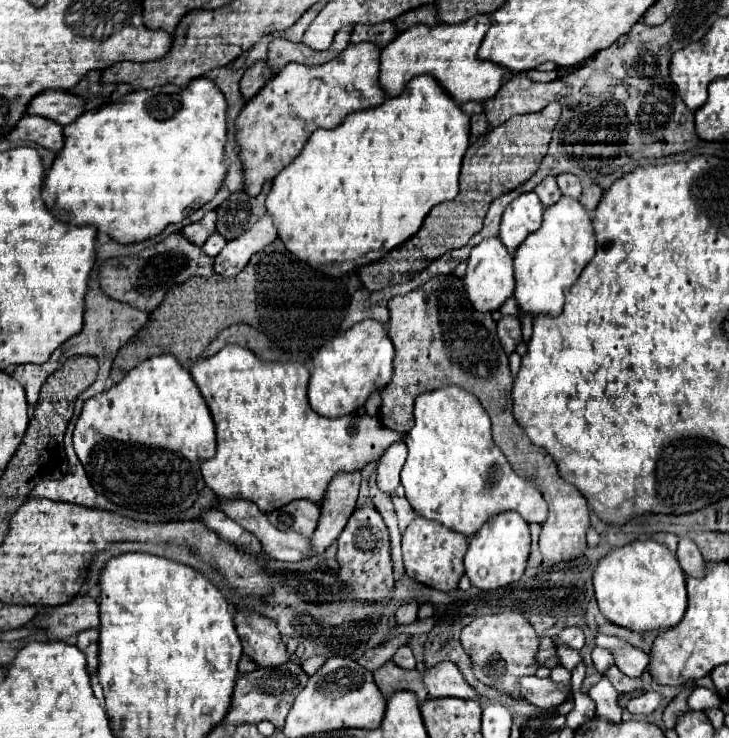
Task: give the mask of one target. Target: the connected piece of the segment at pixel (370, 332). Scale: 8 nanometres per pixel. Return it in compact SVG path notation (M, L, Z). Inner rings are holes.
M363 320L329 340L313 358L313 372L309 378L309 404L311 408L325 418L339 418L353 414L363 408L367 398L385 388L393 376L395 348L391 338L385 332L385 326L377 320Z

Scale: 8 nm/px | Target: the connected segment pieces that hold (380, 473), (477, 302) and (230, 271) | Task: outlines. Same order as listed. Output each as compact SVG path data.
M403 440L391 444L385 450L385 454L379 458L379 464L377 464L377 486L379 486L379 490L383 490L387 494L395 492L395 488L401 484L399 472L405 464L405 458L407 458L407 446Z
M499 236L485 238L481 244L477 244L471 250L471 256L467 260L467 274L463 278L465 282L465 292L479 312L493 312L497 310L507 298L513 296L515 292L515 272L513 272L513 256L501 244Z
M265 214L239 238L233 238L225 244L225 248L215 256L215 272L225 278L239 274L247 266L249 258L255 252L269 246L275 238L277 238L275 222L269 214Z

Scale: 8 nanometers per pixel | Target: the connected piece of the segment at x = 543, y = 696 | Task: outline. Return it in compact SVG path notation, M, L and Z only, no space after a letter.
M523 676L519 682L519 698L523 702L529 702L541 710L549 710L553 706L559 706L565 702L565 696L569 694L569 688L563 684L555 684L549 678L537 678L537 676Z

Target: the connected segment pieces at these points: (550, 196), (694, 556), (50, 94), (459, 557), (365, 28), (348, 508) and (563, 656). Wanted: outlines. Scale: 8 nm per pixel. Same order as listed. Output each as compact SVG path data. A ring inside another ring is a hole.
M547 176L537 188L535 188L537 196L541 198L543 206L549 206L549 204L555 204L561 196L561 190L557 188L557 182L555 182L555 176Z
M687 536L679 538L677 560L679 560L685 574L689 574L689 576L701 576L703 574L705 560L703 560L697 544L693 544L693 540L689 540Z
M45 90L31 100L27 114L51 118L63 126L71 124L85 112L85 98L67 90Z
M415 516L411 520L411 524L405 528L403 540L401 540L405 572L421 584L449 592L449 590L457 588L461 576L465 574L463 556L467 552L467 542L469 542L467 536L461 536L455 530L449 530L449 528L441 526L439 522L427 520L423 516Z
M381 22L381 24L357 24L351 34L351 42L373 42L379 48L385 48L393 38L397 36L393 22Z
M339 472L327 488L327 494L321 502L321 518L317 532L313 534L313 554L325 552L333 540L337 540L339 532L345 528L349 516L355 510L355 502L359 496L361 472Z
M563 646L557 648L557 658L559 658L561 666L567 668L569 672L573 672L573 670L577 668L577 664L581 662L579 652L575 652L575 650L571 650L571 648L563 648Z

